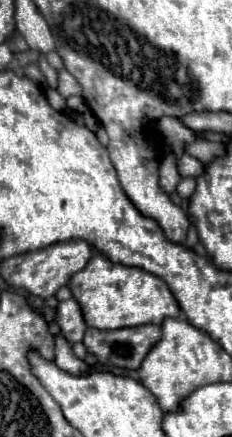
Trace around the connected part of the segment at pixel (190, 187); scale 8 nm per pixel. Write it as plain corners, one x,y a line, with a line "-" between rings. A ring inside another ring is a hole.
184,177
180,183
178,183
178,195
182,199
188,199
194,195
194,177

